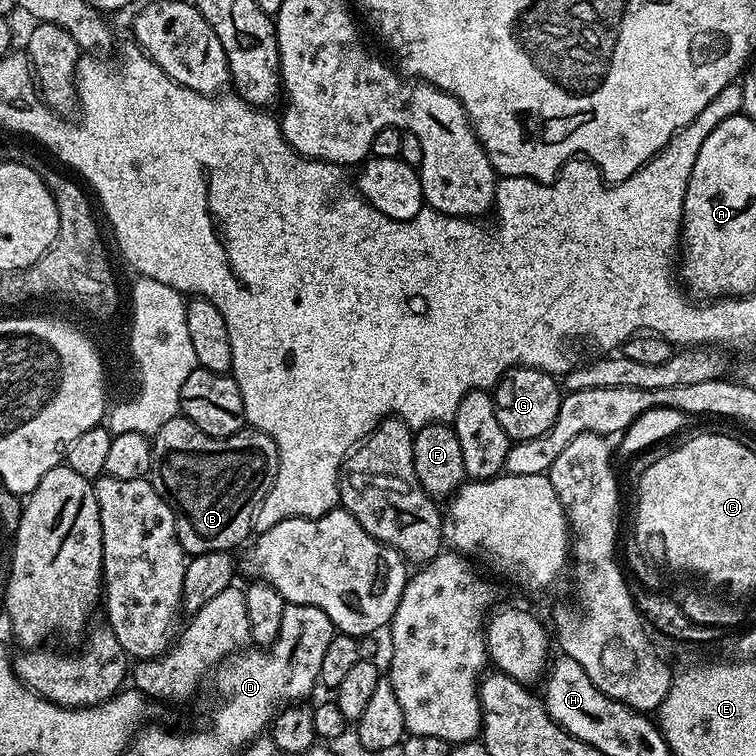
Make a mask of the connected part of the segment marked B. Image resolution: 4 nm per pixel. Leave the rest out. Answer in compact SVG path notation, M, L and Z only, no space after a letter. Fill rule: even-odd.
M179 414L166 422L150 441L150 479L174 514L176 533L185 553L197 556L207 552L236 550L248 535L253 535L255 512L271 490L279 466L279 452L270 437L255 430L235 432L232 436L211 436L198 430L194 422Z

